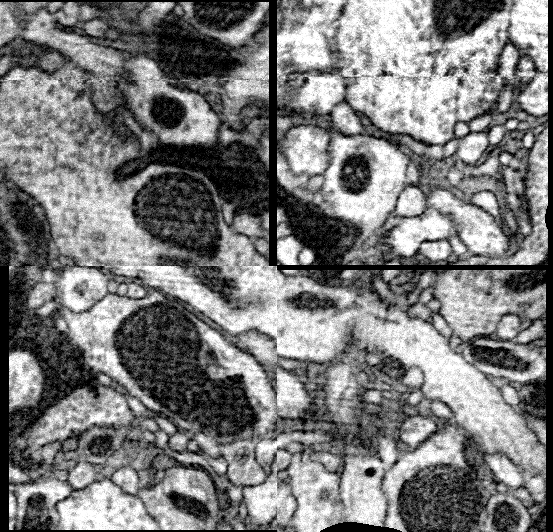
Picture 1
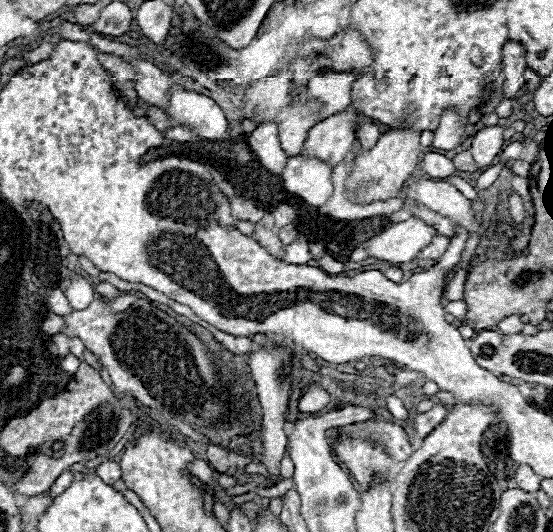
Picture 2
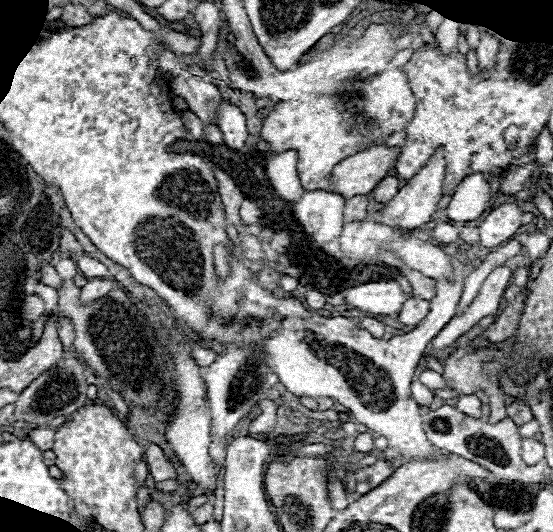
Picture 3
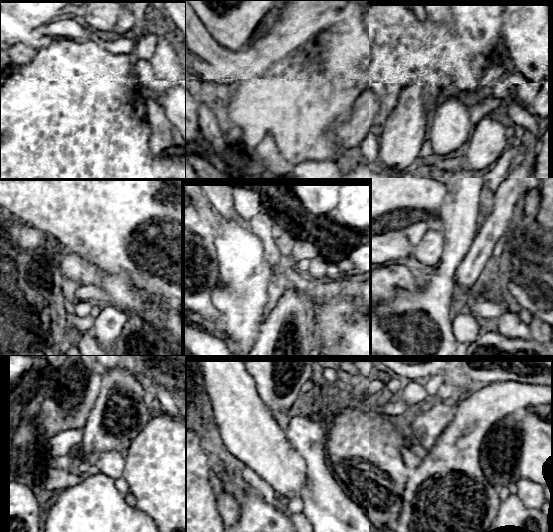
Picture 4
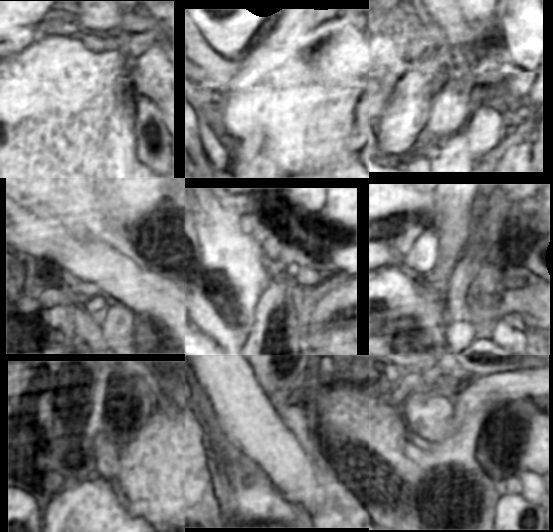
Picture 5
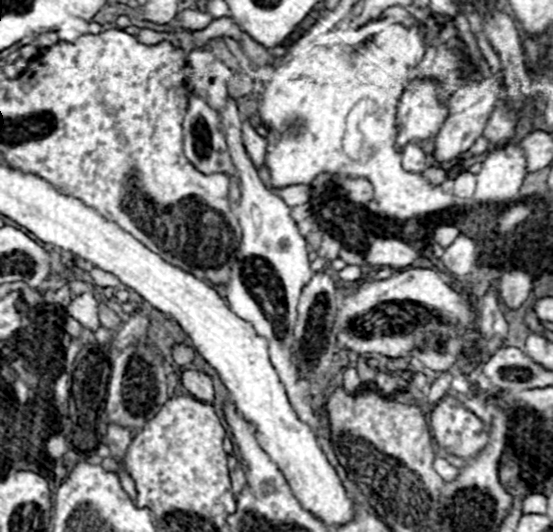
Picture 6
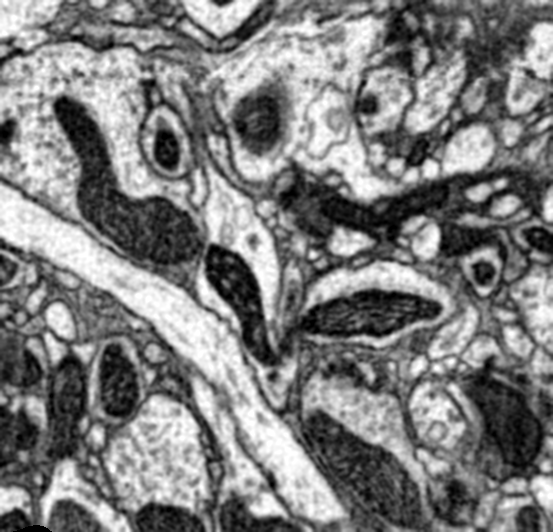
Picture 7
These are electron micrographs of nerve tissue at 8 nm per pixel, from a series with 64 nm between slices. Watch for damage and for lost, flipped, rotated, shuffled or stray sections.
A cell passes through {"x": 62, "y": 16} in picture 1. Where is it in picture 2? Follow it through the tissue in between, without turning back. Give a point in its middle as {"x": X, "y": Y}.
{"x": 86, "y": 14}

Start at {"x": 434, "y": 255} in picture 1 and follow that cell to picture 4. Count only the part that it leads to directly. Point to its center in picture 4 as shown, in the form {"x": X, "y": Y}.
{"x": 429, "y": 251}

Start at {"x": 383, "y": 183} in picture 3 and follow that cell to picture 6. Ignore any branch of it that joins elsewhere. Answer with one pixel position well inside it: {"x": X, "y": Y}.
{"x": 414, "y": 158}

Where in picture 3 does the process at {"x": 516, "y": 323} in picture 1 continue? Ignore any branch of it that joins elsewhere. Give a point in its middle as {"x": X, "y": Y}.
{"x": 470, "y": 405}

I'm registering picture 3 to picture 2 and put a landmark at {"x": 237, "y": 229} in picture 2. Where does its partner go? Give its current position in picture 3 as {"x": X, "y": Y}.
{"x": 233, "y": 242}

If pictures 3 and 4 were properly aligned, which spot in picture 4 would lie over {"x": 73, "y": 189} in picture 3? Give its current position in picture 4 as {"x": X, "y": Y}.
{"x": 65, "y": 224}

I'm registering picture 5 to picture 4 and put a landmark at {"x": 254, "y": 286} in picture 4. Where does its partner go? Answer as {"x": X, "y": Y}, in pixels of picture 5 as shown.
{"x": 241, "y": 288}

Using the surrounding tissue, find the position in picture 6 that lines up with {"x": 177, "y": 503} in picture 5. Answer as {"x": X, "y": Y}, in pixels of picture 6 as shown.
{"x": 187, "y": 495}

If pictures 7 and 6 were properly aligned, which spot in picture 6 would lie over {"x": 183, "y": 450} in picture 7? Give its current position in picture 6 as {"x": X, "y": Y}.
{"x": 204, "y": 448}

